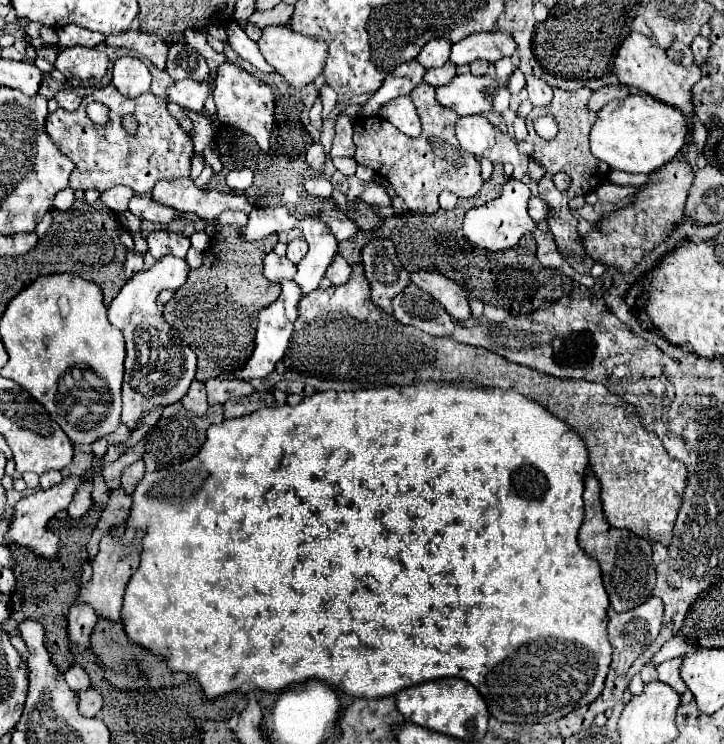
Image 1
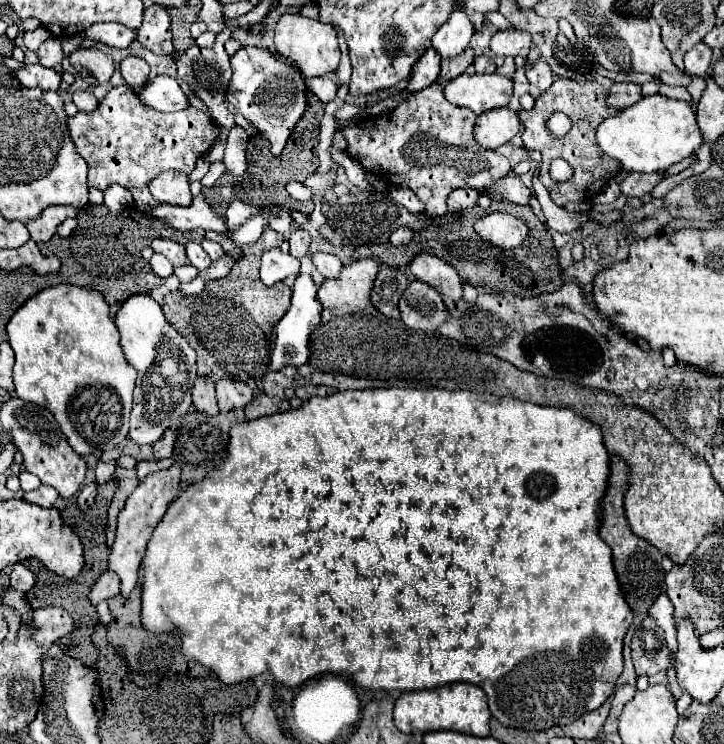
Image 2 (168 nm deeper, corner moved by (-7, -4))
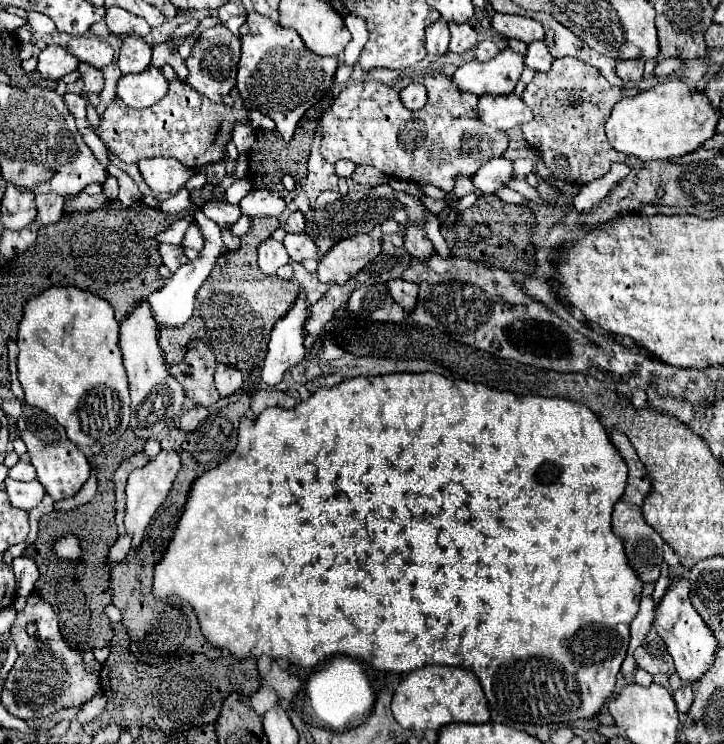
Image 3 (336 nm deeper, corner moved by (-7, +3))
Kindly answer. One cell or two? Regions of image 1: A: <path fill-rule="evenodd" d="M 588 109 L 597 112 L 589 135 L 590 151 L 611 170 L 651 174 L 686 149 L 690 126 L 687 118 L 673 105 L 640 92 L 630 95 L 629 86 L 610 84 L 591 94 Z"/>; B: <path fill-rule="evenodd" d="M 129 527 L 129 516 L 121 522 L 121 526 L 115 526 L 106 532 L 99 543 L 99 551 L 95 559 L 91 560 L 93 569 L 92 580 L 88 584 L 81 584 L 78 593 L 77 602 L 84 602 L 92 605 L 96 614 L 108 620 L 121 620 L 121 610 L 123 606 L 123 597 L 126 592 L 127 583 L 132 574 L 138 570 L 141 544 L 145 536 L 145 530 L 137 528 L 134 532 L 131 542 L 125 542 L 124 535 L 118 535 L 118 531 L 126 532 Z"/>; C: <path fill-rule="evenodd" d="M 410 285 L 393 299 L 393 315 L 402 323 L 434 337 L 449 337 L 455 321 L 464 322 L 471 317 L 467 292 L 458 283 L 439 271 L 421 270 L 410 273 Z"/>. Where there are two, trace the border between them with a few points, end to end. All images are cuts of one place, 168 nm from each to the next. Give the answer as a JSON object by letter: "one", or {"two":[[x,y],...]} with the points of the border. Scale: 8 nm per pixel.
{"A":{"two":[[628,95],[623,98],[610,100],[596,111]]},"B":"one","C":{"two":[[410,282],[428,292],[455,320]]}}

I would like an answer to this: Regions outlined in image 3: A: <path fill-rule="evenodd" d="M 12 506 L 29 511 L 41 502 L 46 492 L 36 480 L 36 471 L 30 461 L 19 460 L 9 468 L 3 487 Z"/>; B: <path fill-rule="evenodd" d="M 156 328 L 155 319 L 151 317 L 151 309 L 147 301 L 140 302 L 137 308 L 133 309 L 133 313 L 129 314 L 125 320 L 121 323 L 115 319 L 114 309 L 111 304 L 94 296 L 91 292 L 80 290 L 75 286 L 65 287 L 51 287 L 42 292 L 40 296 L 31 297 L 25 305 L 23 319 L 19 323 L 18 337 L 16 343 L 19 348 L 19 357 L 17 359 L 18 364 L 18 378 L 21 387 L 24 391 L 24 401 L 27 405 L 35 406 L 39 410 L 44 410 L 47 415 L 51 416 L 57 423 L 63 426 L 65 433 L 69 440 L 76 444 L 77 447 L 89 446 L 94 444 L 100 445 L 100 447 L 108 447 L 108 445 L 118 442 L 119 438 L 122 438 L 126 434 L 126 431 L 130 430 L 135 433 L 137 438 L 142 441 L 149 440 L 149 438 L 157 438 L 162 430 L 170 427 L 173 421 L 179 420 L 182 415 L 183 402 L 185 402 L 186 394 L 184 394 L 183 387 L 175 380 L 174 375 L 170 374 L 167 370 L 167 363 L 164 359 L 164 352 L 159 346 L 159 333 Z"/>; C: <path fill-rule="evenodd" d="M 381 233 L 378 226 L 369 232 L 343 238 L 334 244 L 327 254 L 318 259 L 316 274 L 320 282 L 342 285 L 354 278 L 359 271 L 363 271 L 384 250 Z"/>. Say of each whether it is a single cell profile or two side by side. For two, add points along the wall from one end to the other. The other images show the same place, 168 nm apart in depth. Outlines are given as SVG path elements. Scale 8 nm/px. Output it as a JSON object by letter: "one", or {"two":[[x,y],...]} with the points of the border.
{"A":{"two":[[7,477],[17,480],[35,479]]},"B":{"two":[[120,323],[118,346],[121,350],[127,387],[130,393],[129,429]]},"C":"one"}

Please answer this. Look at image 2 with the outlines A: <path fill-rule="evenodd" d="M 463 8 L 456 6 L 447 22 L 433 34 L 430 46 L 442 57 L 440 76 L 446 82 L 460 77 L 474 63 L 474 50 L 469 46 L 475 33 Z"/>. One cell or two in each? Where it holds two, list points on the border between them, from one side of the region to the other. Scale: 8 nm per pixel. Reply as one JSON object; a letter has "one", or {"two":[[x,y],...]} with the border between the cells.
{"A":{"two":[[470,46],[467,46],[457,56],[442,59]]}}

